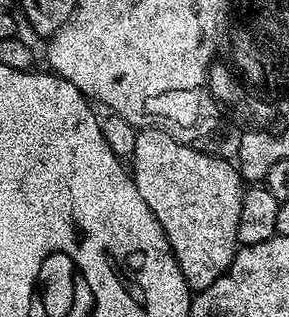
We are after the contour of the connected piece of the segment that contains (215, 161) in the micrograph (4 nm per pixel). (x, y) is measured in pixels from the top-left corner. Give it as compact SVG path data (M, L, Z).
M144 127L137 132L132 162L136 189L140 189L140 197L148 201L148 209L152 209L156 221L160 221L191 292L197 293L208 289L208 285L212 285L216 277L220 277L228 270L230 262L234 260L234 253L240 246L238 226L244 180L237 166L231 160L221 159L197 146L173 139L167 131L155 127Z

